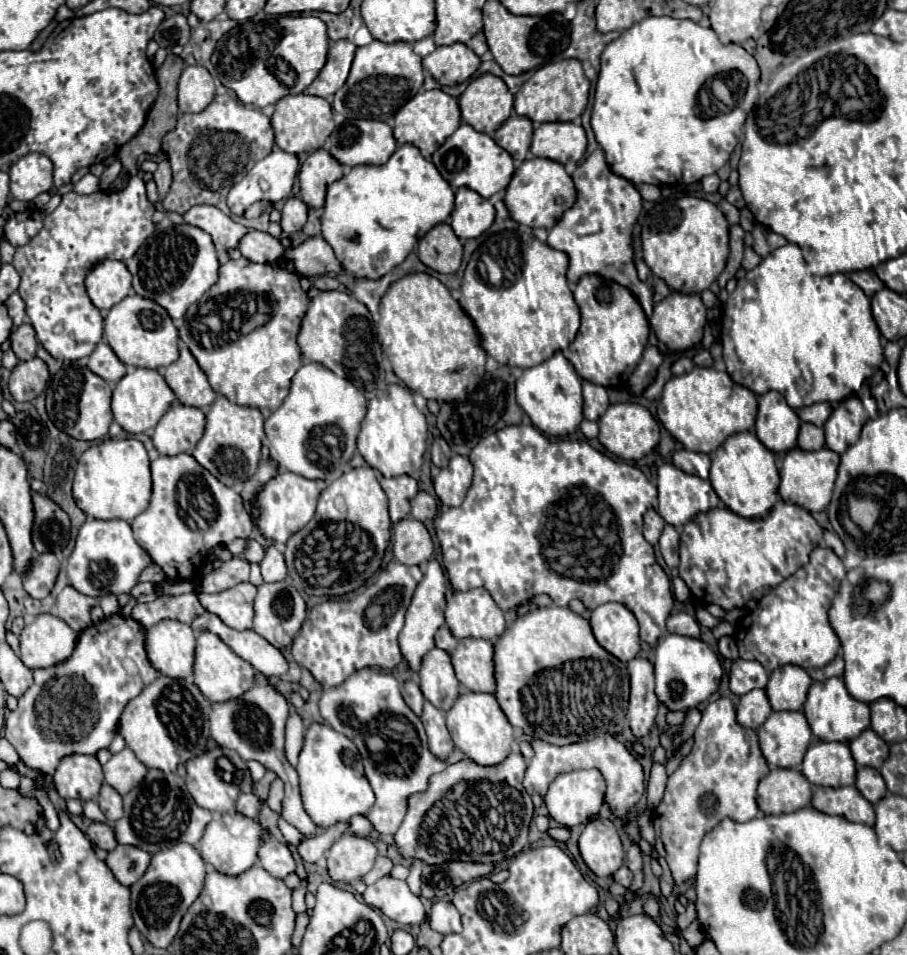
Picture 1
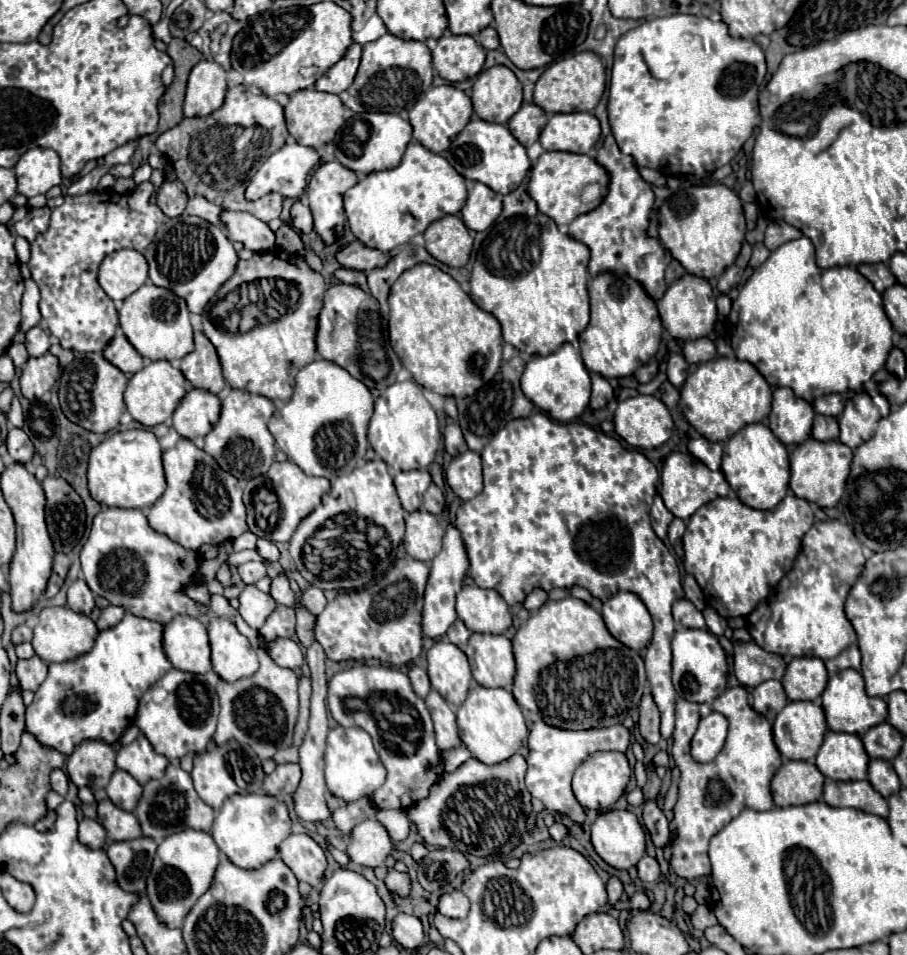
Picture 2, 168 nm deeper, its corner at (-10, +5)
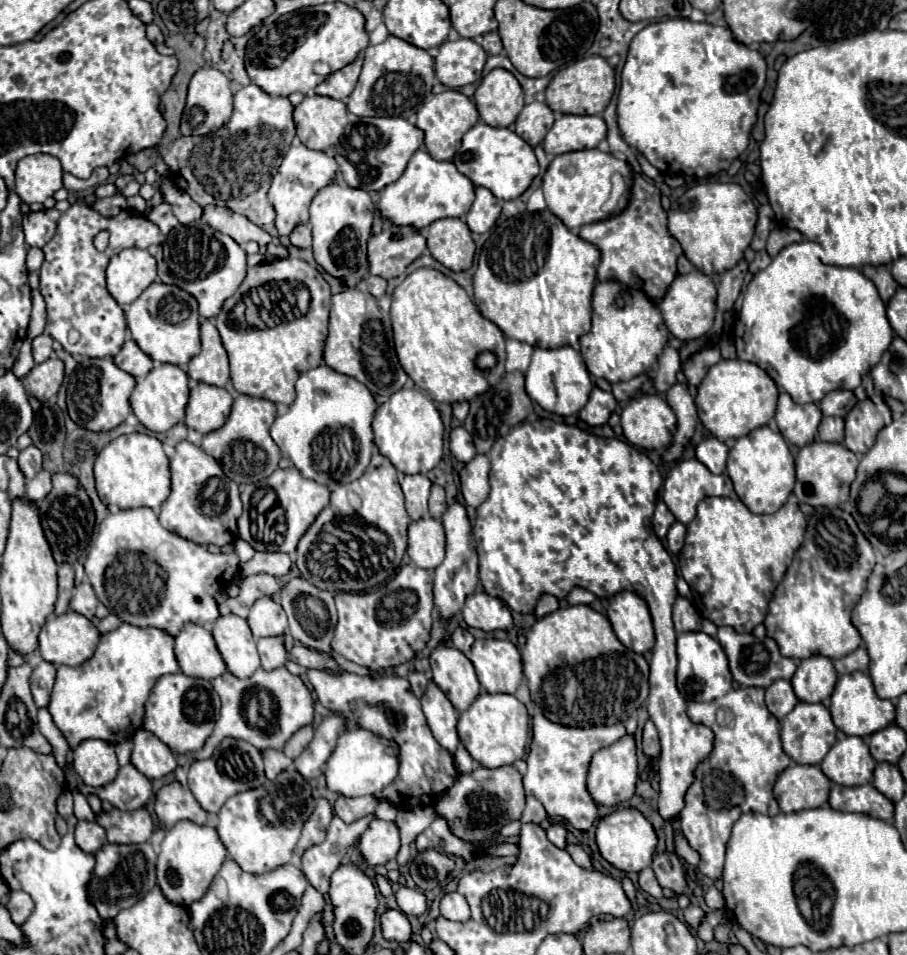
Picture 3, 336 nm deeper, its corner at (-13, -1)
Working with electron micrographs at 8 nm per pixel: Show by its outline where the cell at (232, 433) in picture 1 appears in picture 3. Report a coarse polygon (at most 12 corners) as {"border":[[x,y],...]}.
{"border":[[240,394],[226,424],[202,440],[236,484],[280,462],[276,404]]}

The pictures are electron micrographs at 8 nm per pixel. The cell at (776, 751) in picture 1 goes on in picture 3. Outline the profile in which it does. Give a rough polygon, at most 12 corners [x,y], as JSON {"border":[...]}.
{"border":[[798,702],[782,720],[782,748],[820,764],[836,740],[822,704]]}

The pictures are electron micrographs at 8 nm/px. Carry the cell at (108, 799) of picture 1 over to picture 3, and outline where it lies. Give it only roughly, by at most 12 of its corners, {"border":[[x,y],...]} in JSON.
{"border":[[132,764],[118,770],[98,794],[120,810],[144,808],[152,796],[152,782]]}

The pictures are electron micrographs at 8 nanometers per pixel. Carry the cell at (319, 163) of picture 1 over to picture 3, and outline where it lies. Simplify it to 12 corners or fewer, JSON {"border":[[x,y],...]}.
{"border":[[328,184],[310,204],[314,258],[350,288],[368,276],[374,202]]}

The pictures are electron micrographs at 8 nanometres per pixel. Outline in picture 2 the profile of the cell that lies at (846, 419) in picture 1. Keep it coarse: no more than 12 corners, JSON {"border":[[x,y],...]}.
{"border":[[861,391],[837,418],[839,440],[857,448],[889,413],[882,394]]}

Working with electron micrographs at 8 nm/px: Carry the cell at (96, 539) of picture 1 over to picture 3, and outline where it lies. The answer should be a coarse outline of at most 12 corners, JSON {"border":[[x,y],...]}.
{"border":[[150,508],[100,524],[84,570],[122,622],[218,620],[236,554]]}

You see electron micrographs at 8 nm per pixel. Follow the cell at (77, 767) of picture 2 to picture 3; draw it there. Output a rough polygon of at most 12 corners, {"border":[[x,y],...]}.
{"border":[[84,740],[72,768],[86,786],[118,774],[114,746]]}

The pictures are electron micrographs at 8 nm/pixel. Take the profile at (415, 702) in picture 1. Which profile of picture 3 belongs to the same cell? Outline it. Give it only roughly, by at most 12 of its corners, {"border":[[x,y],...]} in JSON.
{"border":[[410,672],[412,692],[422,698],[428,678],[422,672]]}

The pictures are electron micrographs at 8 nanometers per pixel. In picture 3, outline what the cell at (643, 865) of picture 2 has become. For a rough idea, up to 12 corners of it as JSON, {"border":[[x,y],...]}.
{"border":[[674,852],[656,854],[652,870],[662,888],[682,894],[686,876]]}

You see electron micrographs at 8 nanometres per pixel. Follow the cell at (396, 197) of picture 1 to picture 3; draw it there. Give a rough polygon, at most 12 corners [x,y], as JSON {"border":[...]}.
{"border":[[416,150],[378,192],[382,220],[418,232],[460,218],[474,184]]}

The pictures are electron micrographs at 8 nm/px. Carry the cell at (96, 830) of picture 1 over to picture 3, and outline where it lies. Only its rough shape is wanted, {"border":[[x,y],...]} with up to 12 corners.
{"border":[[112,808],[96,822],[112,844],[142,844],[154,830],[146,808]]}

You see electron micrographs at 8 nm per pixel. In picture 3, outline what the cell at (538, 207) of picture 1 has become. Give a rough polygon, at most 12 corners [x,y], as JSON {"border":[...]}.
{"border":[[598,148],[556,156],[542,178],[568,230],[604,220],[610,176],[626,168]]}

